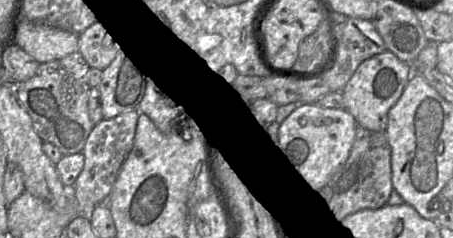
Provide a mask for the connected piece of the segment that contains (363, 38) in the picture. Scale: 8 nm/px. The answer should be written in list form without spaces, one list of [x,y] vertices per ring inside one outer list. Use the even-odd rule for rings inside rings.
[[[348,18],[329,65],[319,76],[331,92],[342,92],[358,66],[386,50],[386,46],[371,20]]]

